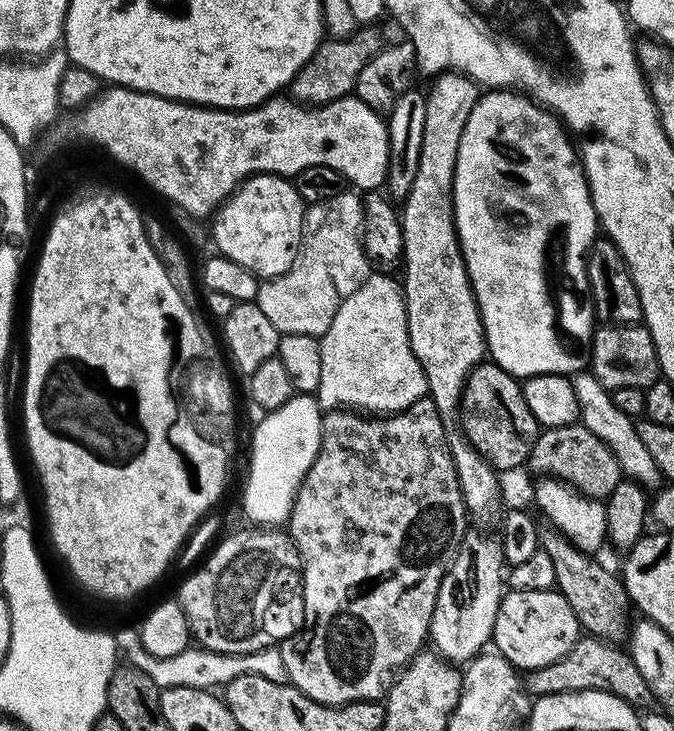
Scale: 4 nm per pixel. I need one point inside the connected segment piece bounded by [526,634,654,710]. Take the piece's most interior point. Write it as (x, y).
(592, 664)

